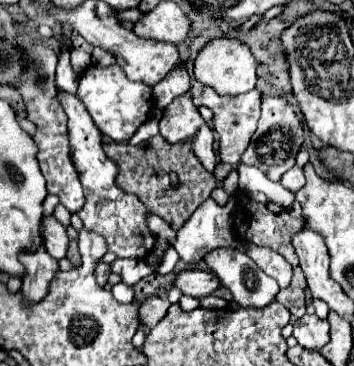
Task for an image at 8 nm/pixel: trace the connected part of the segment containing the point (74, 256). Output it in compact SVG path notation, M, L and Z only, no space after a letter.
M70 226L68 228L68 236L70 236L70 248L68 248L68 260L72 262L72 264L80 264L80 252L78 252L78 232Z

